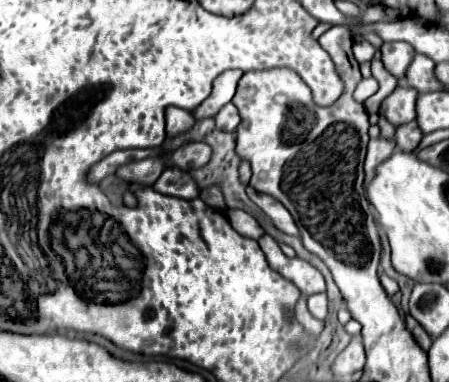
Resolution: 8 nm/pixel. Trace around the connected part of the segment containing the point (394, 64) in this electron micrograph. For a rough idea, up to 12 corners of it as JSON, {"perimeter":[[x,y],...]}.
{"perimeter":[[384,43],[382,63],[402,79],[414,57],[412,45]]}

